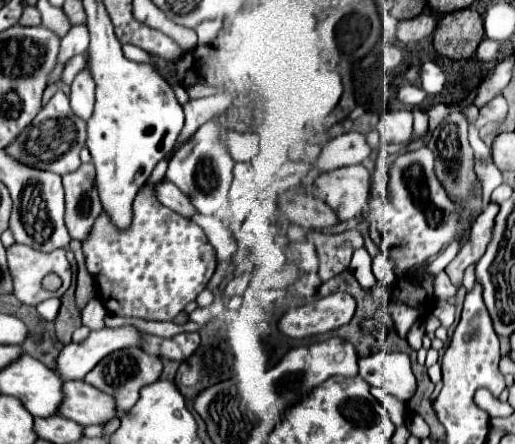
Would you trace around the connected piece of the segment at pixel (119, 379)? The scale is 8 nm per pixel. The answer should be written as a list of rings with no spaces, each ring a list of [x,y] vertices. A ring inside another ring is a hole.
[[[128,347],[124,351],[116,351],[108,357],[104,357],[86,377],[84,381],[108,395],[114,397],[116,401],[116,413],[118,415],[124,415],[128,409],[132,409],[132,405],[138,401],[140,397],[140,389],[158,381],[162,373],[162,363],[158,357],[152,357],[148,353],[144,353],[142,349],[136,349],[136,347]]]

